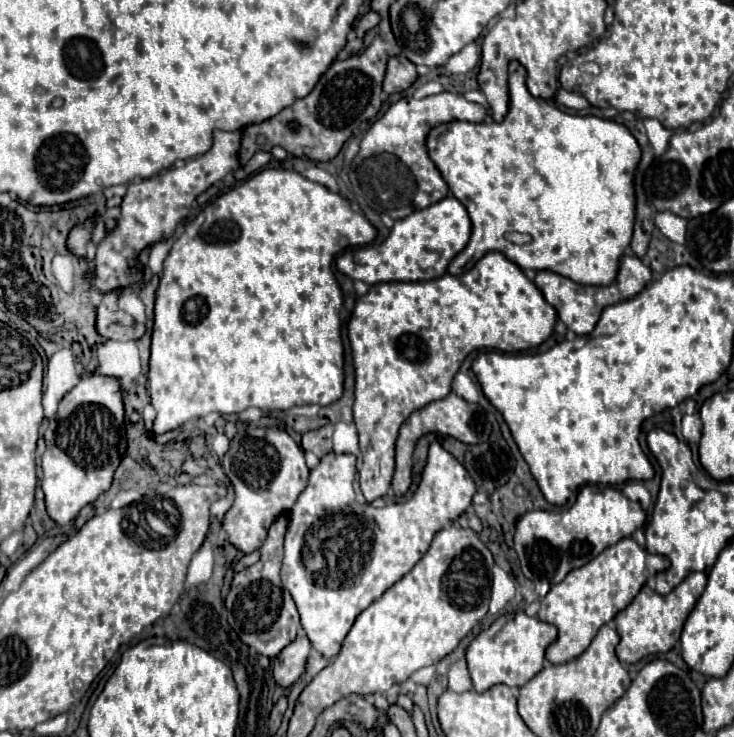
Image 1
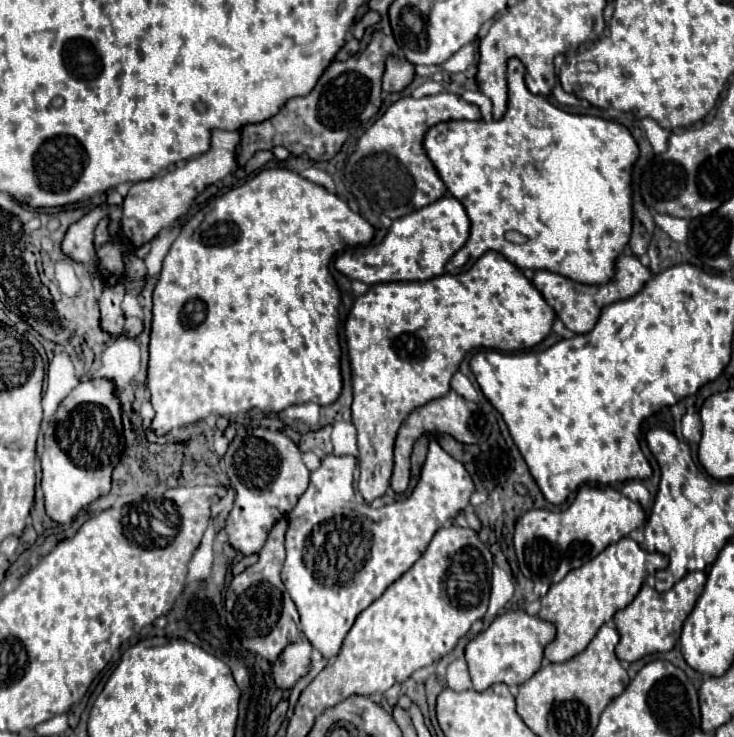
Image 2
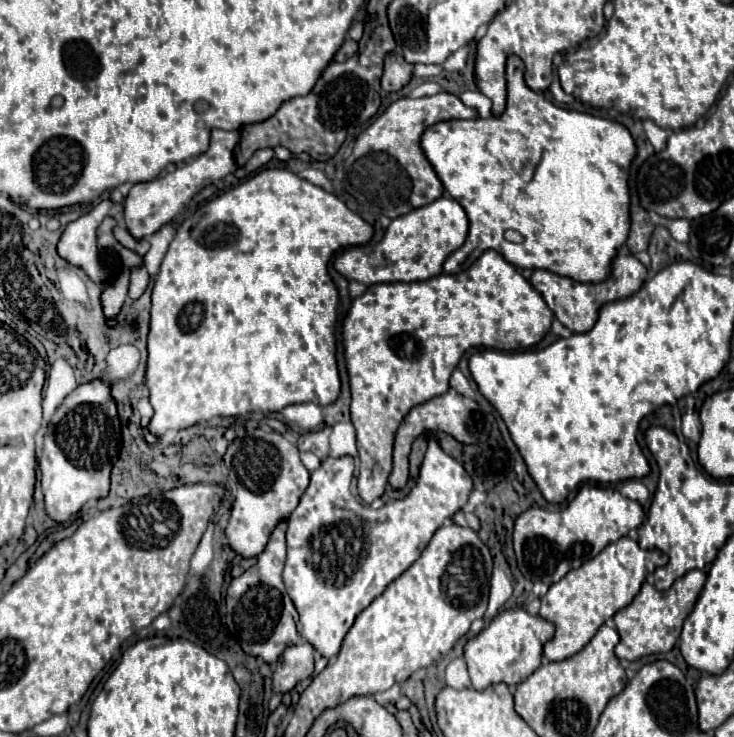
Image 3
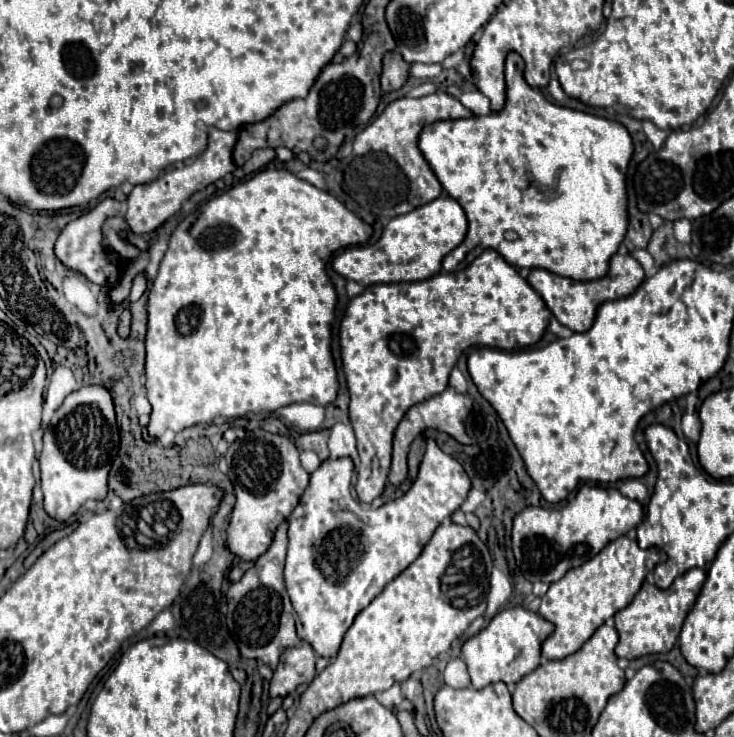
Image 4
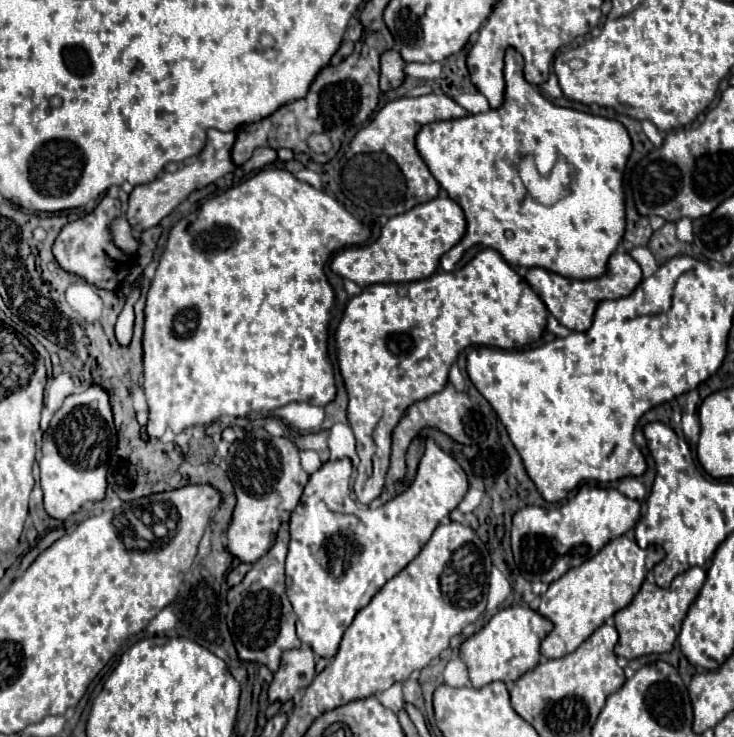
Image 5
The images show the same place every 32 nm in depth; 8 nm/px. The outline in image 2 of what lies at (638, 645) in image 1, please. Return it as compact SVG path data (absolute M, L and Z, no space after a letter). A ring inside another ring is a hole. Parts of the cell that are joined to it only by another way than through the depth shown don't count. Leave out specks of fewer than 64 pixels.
M690 572L680 582L676 582L668 592L656 592L648 584L642 586L638 596L632 600L630 606L616 612L614 622L620 634L620 642L616 646L616 656L626 662L636 662L646 654L668 652L680 638L682 624L686 616L692 612L700 592L706 584L706 572Z

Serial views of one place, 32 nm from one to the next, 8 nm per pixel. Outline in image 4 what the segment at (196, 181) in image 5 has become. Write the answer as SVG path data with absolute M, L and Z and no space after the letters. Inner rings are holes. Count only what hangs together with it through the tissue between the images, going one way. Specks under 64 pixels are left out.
M218 128L208 130L208 146L206 150L196 158L196 162L186 164L182 168L176 168L172 172L164 172L156 180L148 184L138 184L128 194L128 212L126 222L132 232L150 232L156 230L164 220L172 218L180 206L198 190L206 188L208 184L220 180L228 172L234 172L234 160L232 160L232 148L236 144L236 132L224 132Z

